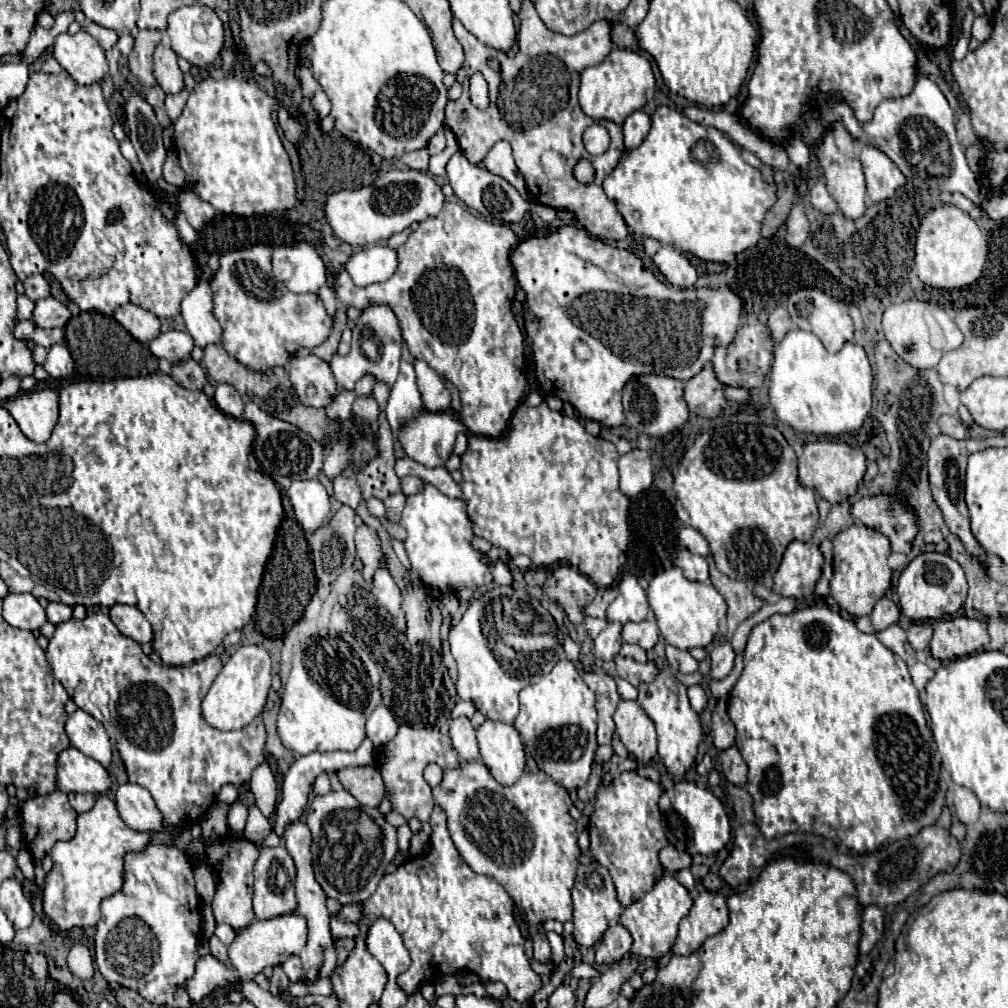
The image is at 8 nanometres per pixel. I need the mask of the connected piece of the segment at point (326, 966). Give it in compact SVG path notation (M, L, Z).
M331 946L331 948L327 948L327 952L323 952L323 964L319 969L319 978L331 976L335 966L337 966L337 954L335 954L335 948Z

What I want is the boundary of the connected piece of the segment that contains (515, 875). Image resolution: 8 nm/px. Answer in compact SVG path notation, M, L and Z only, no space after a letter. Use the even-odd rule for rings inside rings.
M465 762L459 768L443 772L441 784L433 788L433 798L447 814L447 826L455 848L475 874L497 880L535 924L551 918L559 922L571 920L571 888L581 852L577 846L575 820L569 814L573 802L565 788L557 786L545 772L523 772L513 786L503 786L483 762Z

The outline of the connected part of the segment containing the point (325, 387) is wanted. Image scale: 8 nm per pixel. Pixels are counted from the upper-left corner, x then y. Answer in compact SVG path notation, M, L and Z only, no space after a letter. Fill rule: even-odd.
M315 354L303 358L291 358L289 362L289 378L293 382L295 392L301 402L315 408L327 408L341 392L339 384L335 384L335 376L325 360ZM309 388L313 392L309 394Z

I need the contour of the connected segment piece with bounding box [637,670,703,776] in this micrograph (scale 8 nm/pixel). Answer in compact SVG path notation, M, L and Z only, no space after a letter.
M661 670L651 684L639 686L637 700L647 712L647 716L655 722L657 736L659 736L659 758L663 760L663 764L671 774L683 776L693 766L697 756L697 746L703 736L699 714L695 714L689 706L687 688L669 670Z

